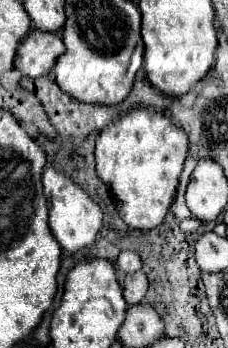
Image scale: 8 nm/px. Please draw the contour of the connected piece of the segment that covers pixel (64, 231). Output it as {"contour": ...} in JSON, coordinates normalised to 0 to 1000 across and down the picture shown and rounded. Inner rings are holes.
{"contour":[[[193,486],[184,503],[184,526],[193,526],[193,560],[211,572],[211,601],[219,601],[219,658],[237,687],[263,698],[263,710],[298,727],[325,733],[360,716],[395,716],[412,710],[421,687],[439,681],[439,658],[456,652],[456,624],[447,624],[447,601],[430,583],[412,583],[307,509],[272,503],[246,486]]]}

